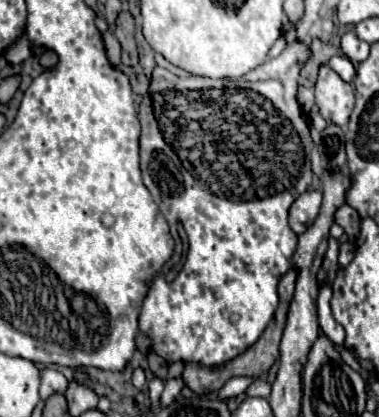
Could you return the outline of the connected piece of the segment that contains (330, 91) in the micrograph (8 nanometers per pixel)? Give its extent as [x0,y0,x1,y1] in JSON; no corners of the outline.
[314,65,354,127]

